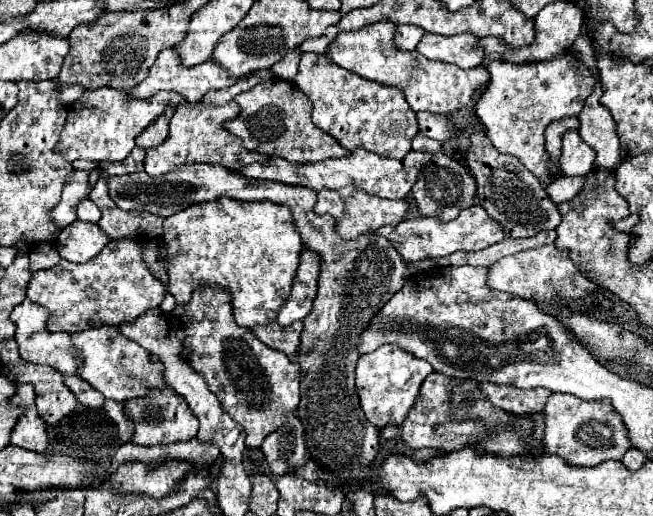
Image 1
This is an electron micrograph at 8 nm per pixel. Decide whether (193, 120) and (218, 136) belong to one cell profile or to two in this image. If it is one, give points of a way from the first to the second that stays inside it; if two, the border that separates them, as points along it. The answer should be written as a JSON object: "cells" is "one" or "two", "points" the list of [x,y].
{"cells":"one","points":[[208,130]]}

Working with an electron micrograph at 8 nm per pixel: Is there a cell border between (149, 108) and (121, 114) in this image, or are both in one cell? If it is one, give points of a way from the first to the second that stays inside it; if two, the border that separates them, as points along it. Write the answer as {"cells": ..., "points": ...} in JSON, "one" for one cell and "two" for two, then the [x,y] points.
{"cells":"one","points":[[135,111]]}

